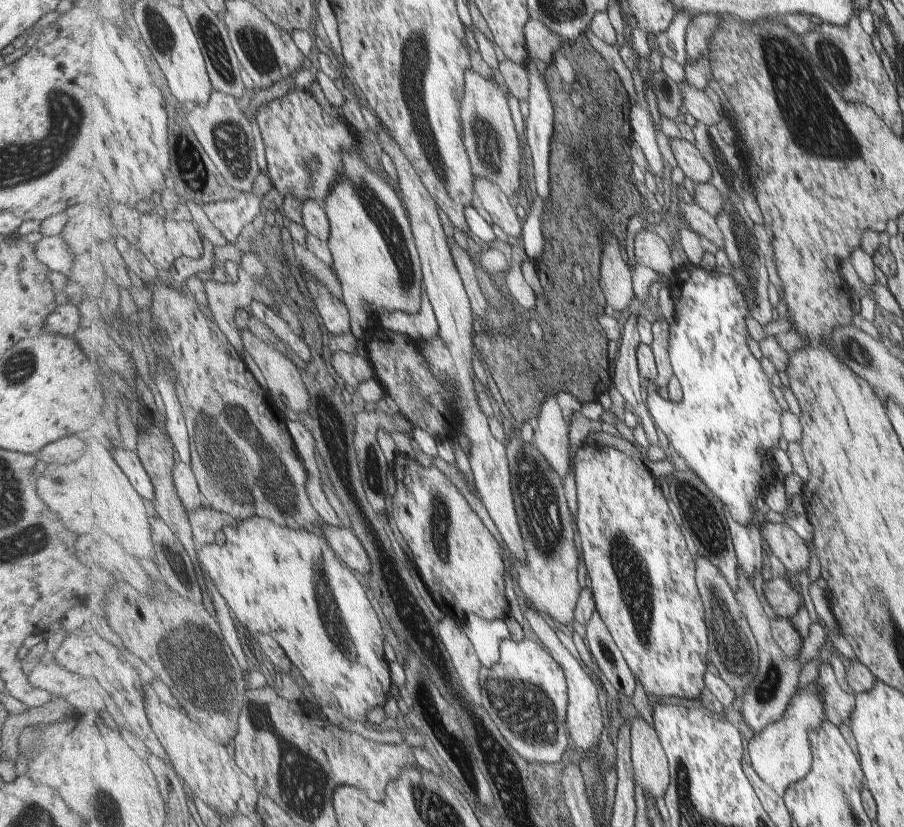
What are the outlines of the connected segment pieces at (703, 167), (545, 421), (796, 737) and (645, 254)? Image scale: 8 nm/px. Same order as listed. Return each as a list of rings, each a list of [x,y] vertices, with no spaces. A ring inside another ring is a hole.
[[[685,138],[670,139],[669,144],[678,166],[684,174],[696,183],[711,183],[713,171],[711,165],[704,159],[703,153],[696,147],[696,143]]]
[[[556,397],[548,398],[543,403],[534,427],[534,445],[565,478],[571,466],[571,454],[569,454],[571,440],[569,440],[568,420]]]
[[[817,682],[808,685],[805,689],[797,688],[787,708],[780,712],[780,718],[774,723],[769,723],[748,742],[747,754],[751,761],[751,768],[781,798],[786,794],[787,788],[791,788],[791,785],[810,772],[813,760],[810,753],[809,732],[824,720],[820,695],[815,694],[817,688]],[[797,691],[799,694],[796,693]]]
[[[643,229],[635,234],[634,256],[641,265],[645,265],[655,272],[669,277],[669,279],[677,276],[671,250],[657,232]]]

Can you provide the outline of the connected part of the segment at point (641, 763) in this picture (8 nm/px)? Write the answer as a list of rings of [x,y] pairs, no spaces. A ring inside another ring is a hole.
[[[642,717],[633,718],[632,721],[632,759],[636,768],[636,777],[638,784],[655,798],[661,798],[666,795],[670,788],[670,760],[663,746],[658,730],[654,724],[649,724]]]

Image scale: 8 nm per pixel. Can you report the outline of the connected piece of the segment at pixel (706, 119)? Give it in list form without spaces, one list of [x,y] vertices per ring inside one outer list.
[[[689,82],[680,83],[684,106],[686,110],[697,120],[708,127],[717,124],[722,116],[717,112],[715,104],[709,100],[703,89],[697,88]]]

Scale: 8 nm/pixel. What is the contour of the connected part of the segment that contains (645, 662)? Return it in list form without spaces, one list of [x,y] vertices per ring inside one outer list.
[[[584,445],[575,456],[577,530],[595,610],[601,613],[635,678],[646,692],[668,698],[699,699],[706,686],[710,640],[706,608],[698,587],[697,564],[669,502],[648,466],[627,458],[621,450]]]

